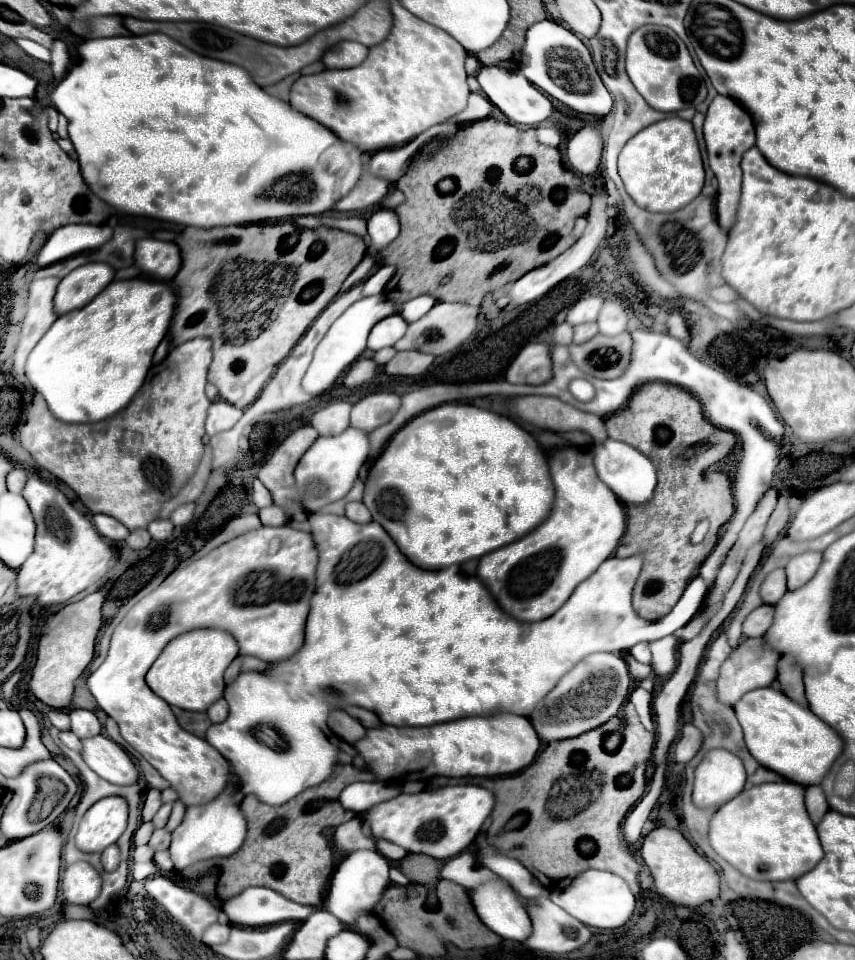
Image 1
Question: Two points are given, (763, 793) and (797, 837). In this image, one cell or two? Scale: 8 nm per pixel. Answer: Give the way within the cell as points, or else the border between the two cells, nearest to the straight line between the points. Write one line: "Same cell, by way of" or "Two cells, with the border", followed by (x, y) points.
Same cell, by way of (771, 828), (789, 842)

